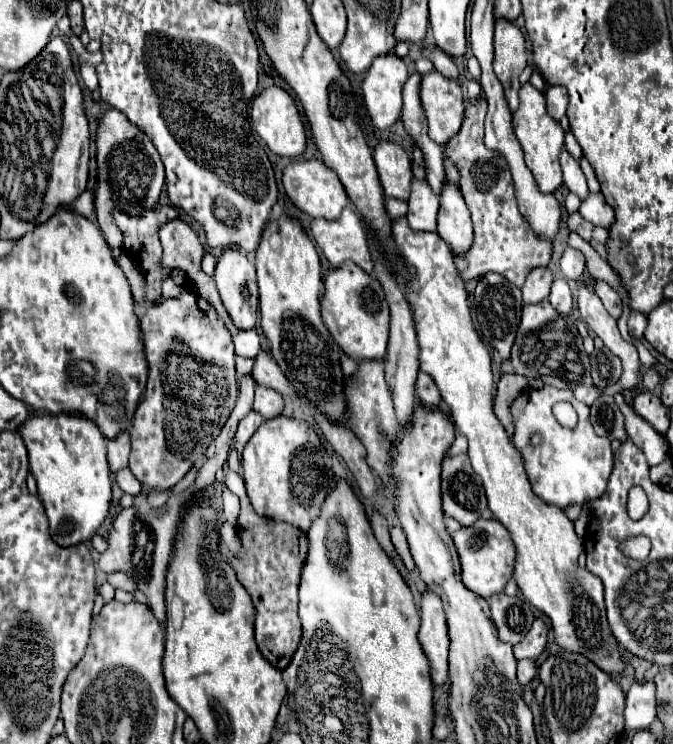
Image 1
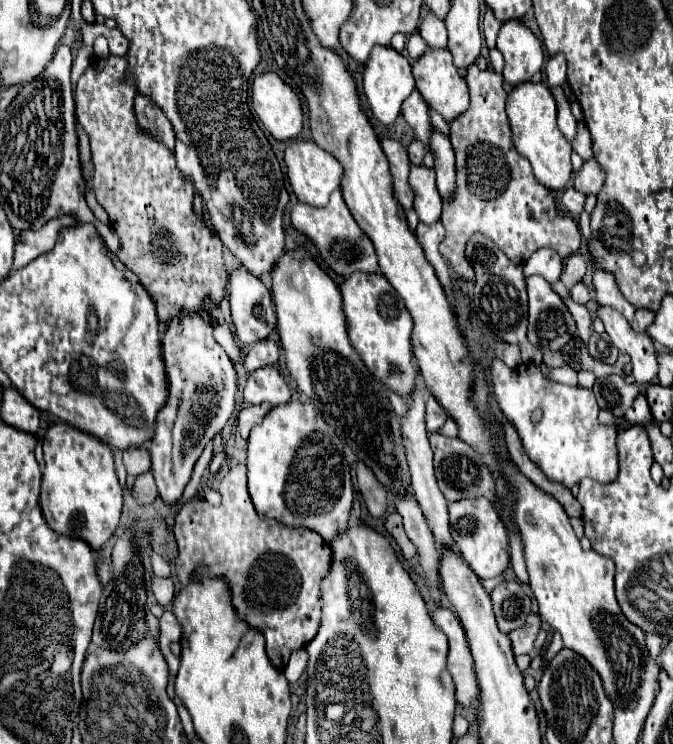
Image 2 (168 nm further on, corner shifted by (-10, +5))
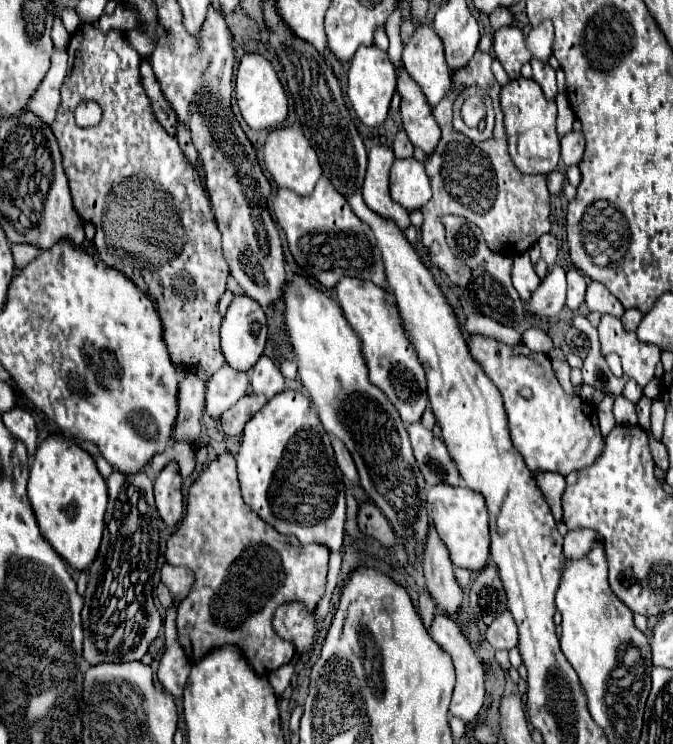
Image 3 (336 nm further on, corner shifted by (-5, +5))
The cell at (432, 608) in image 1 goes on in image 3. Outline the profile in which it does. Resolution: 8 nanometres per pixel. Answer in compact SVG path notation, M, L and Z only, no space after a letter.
M437 614L431 628L429 628L431 638L451 656L455 672L457 672L457 682L455 682L455 690L453 690L453 698L451 698L451 706L449 712L457 718L461 718L465 724L469 724L471 720L477 718L483 700L485 700L485 668L483 662L479 658L479 654L475 652L475 646L471 644L471 640L465 636L465 632L457 626L455 620L451 620L445 614Z

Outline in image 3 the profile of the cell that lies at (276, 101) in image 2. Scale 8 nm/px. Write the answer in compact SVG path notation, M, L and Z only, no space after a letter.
M243 54L237 66L235 74L235 98L239 112L249 128L253 130L271 130L275 126L281 126L287 118L287 96L285 90L277 78L277 72L273 70L271 62L263 58L261 54Z

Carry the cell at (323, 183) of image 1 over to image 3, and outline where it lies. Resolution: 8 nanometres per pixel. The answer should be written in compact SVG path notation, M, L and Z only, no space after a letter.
M277 126L275 130L271 130L263 144L263 162L277 186L291 188L297 194L311 194L311 190L315 188L315 182L323 174L315 150L311 148L311 144L307 142L305 134L299 128Z

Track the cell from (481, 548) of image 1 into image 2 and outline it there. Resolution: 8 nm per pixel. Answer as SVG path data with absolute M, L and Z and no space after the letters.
M466 498L464 502L450 502L450 526L452 526L452 538L454 546L466 560L466 564L474 570L478 578L496 578L502 576L504 570L510 566L510 544L508 544L508 530L502 522L500 514L496 512L496 506L492 506L492 500L488 498Z

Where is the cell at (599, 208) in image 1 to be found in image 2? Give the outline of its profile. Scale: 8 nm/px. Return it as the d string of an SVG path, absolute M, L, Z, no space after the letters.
M596 160L584 162L582 170L574 176L574 188L584 196L588 194L598 196L602 186L604 186L604 170L600 168L600 164Z

